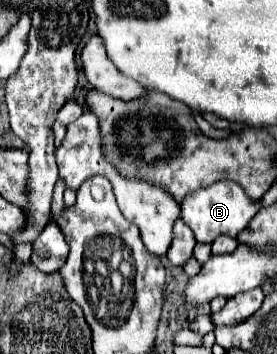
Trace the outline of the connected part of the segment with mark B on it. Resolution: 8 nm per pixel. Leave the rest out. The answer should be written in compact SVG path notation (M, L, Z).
M220 180L208 188L200 188L192 194L186 194L180 208L182 208L182 220L194 232L196 242L212 244L214 238L220 234L228 234L236 238L248 226L248 222L256 216L256 212L260 210L260 202L248 198L240 184L232 180Z

